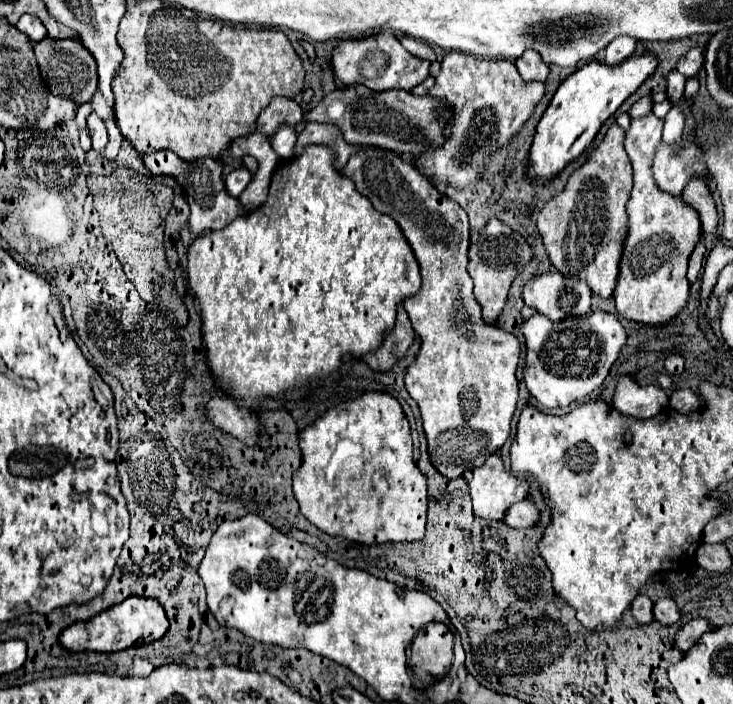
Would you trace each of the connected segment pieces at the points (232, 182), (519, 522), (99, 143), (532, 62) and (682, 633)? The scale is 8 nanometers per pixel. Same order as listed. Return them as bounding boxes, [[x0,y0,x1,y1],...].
[[225,168,251,198],[505,500,539,528],[87,112,107,152],[515,50,549,82],[675,618,711,652]]

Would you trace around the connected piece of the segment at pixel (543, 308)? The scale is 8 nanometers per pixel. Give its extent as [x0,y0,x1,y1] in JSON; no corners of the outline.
[523,270,591,320]

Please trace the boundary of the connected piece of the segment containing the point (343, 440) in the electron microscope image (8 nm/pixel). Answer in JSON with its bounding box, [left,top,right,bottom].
[293,392,427,544]

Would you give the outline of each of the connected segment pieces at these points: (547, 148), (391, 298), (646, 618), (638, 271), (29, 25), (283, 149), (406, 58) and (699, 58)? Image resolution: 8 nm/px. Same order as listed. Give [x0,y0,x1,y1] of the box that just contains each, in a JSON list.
[[529,54,657,182],[187,146,421,446],[631,594,653,624],[613,114,701,326],[15,14,47,42],[271,126,297,160],[331,32,429,92],[677,48,703,78]]

